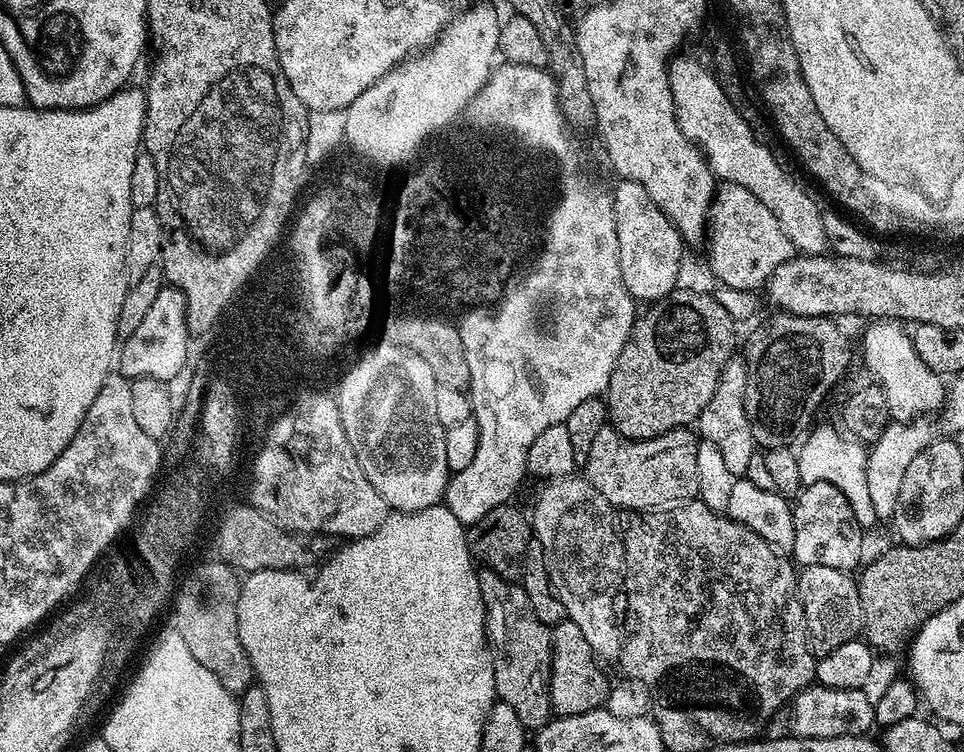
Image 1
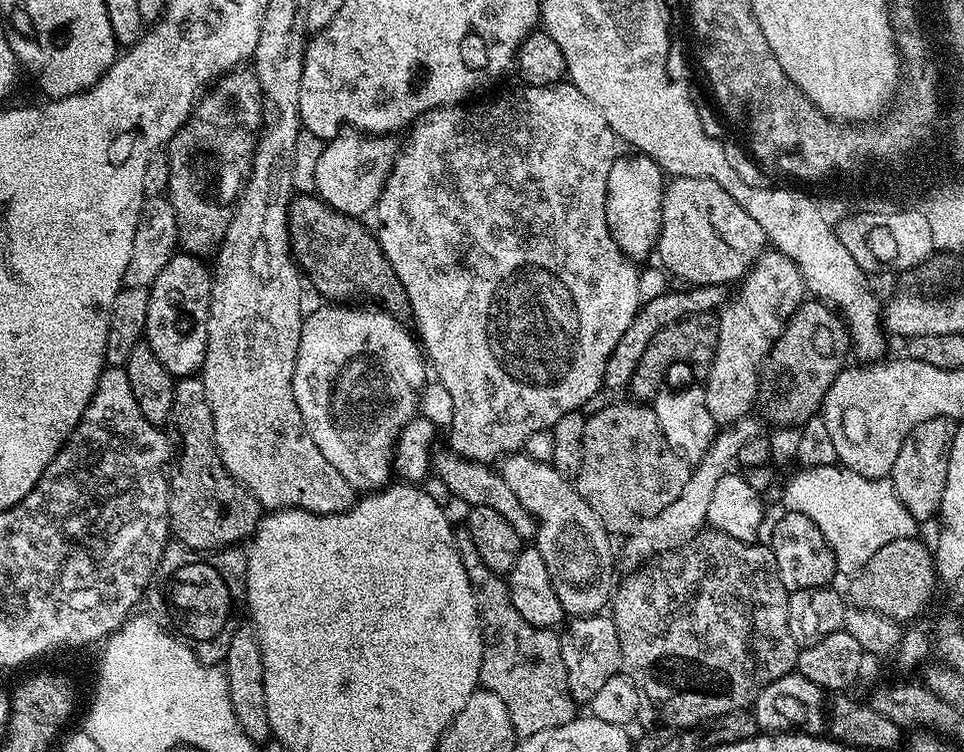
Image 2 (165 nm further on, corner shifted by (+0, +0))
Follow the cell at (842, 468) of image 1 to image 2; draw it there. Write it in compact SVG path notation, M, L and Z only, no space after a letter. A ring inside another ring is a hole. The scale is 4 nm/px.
M835 463L804 468L798 472L800 473L784 488L783 507L787 511L802 514L810 518L810 522L814 522L828 549L832 551L837 573L858 573L862 570L862 566L866 566L866 562L870 562L870 558L874 558L874 554L878 554L878 550L882 550L882 546L899 540L910 540L917 535L918 522L908 513L906 506L902 506L891 479L871 480Z

